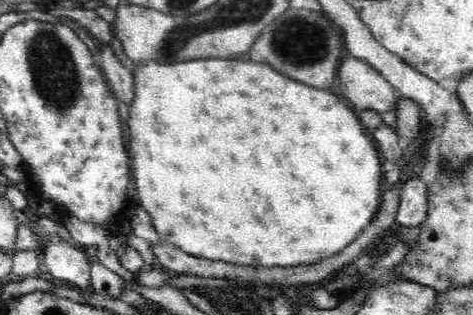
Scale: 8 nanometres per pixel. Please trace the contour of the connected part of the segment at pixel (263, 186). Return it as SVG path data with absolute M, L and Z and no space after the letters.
M205 58L181 61L173 65L147 61L145 65L136 68L133 78L135 78L133 81L135 101L131 101L129 105L131 150L128 157L130 157L130 171L133 170L133 178L137 186L134 201L149 213L153 226L163 241L177 246L193 257L203 257L213 261L251 265L251 267L259 267L259 265L295 267L295 265L311 265L311 263L319 263L321 259L335 257L351 241L355 241L375 219L384 188L384 175L381 171L383 158L378 147L363 130L357 115L333 93L297 83L293 78L289 79L277 73L271 65L265 63L261 65L253 60L226 61L223 58Z

